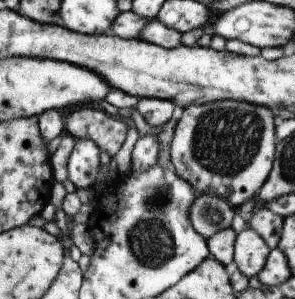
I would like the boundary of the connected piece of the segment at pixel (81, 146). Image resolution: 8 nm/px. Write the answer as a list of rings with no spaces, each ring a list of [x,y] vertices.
[[[75,139],[66,162],[67,179],[78,188],[92,189],[100,167],[100,149],[88,139]]]

